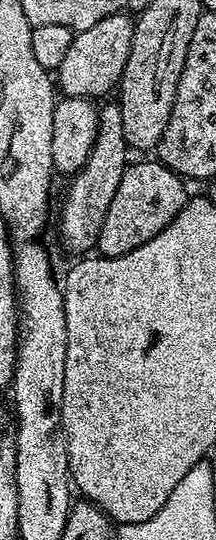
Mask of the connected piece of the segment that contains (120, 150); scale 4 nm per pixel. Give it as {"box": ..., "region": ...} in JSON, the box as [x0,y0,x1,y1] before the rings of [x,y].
{"box":[62,102,128,254],"region":[[[117,102],[105,104],[98,109],[98,129],[92,154],[88,154],[88,162],[84,162],[82,169],[73,173],[71,180],[74,181],[62,204],[62,236],[72,251],[82,252],[78,254],[89,253],[97,245],[100,226],[104,226],[104,214],[108,214],[108,206],[112,206],[112,198],[116,198],[120,178],[124,178],[128,163],[128,145],[124,138],[124,118],[120,118],[120,106]]]}

